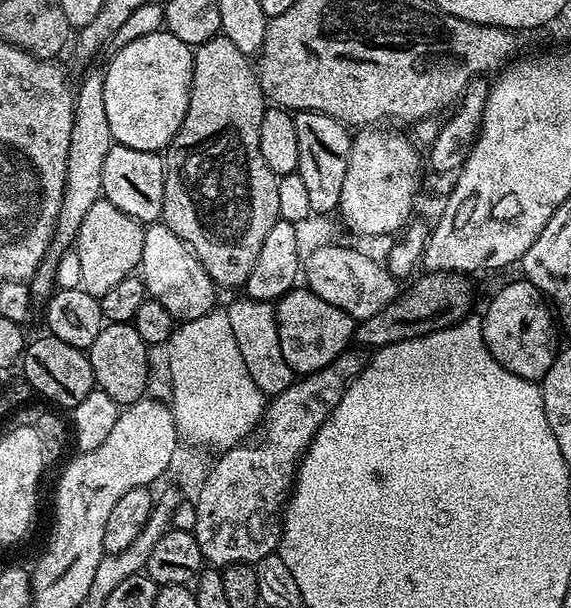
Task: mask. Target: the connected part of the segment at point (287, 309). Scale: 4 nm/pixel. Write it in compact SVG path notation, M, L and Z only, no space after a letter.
M296 286L274 305L277 324L277 335L280 338L281 351L286 362L295 374L316 372L333 358L348 351L352 343L357 322L345 310L317 298L306 286Z

